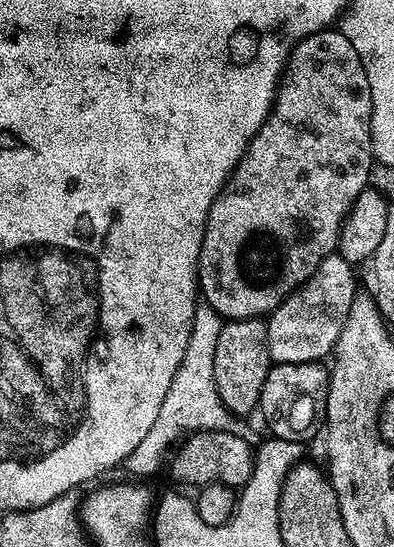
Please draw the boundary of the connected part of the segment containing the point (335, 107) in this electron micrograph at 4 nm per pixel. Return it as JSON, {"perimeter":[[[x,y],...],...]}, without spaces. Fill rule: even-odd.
{"perimeter":[[[329,28],[320,30],[317,34],[308,34],[299,42],[288,63],[284,65],[284,72],[278,79],[276,87],[276,101],[272,104],[272,111],[268,119],[258,128],[254,140],[244,149],[240,163],[233,170],[231,178],[224,183],[224,189],[208,209],[206,228],[202,236],[200,249],[200,268],[198,271],[198,290],[203,301],[213,306],[220,313],[221,319],[234,318],[264,318],[271,314],[282,300],[286,300],[304,283],[322,264],[326,256],[337,253],[340,245],[340,229],[354,204],[356,197],[369,185],[368,177],[372,174],[374,159],[372,157],[372,101],[370,100],[370,80],[366,80],[366,68],[362,68],[362,60],[358,52],[354,52],[354,44],[346,40],[346,36],[339,29]]]}

